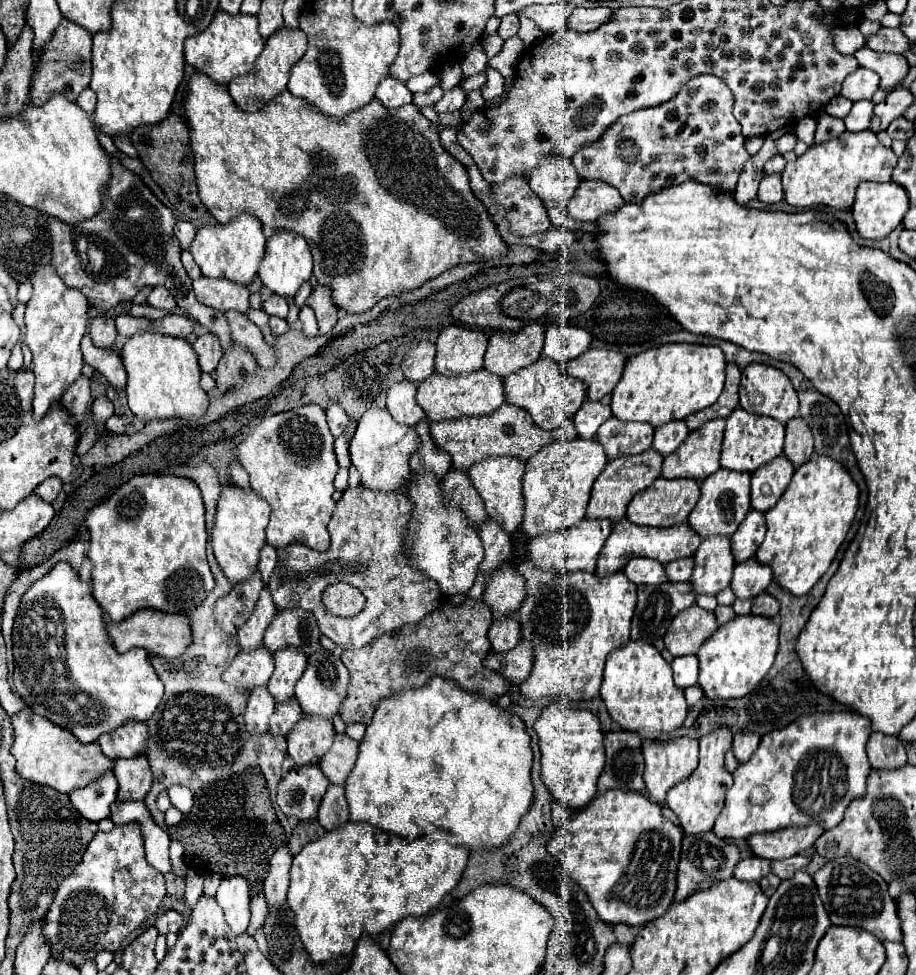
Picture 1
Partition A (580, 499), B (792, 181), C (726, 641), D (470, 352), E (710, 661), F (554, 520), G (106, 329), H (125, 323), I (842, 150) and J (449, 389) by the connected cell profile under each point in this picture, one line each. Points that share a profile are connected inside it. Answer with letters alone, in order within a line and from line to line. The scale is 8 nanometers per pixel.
A F
B I
C E
D
G
H
J

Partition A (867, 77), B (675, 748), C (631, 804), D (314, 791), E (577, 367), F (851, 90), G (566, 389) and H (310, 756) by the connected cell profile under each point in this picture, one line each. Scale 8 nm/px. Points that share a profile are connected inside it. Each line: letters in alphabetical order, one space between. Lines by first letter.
A F
B
C
D
E
G
H

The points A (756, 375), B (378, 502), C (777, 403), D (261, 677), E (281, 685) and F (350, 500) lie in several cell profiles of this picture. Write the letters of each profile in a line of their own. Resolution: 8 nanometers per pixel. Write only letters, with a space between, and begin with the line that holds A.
A C
B F
D
E

